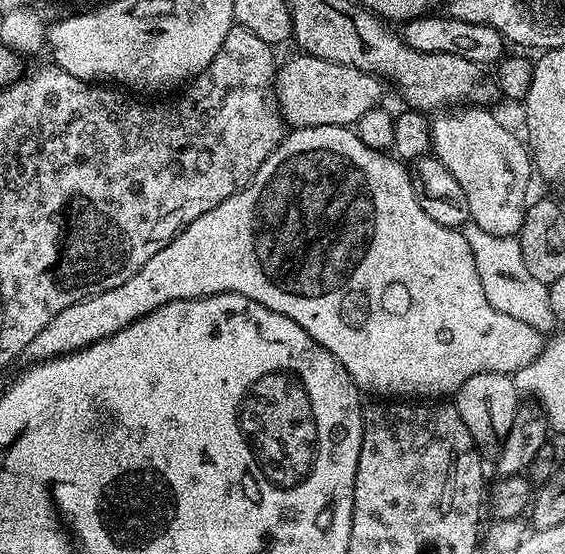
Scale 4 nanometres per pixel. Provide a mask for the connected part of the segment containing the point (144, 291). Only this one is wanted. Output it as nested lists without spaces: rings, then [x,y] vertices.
[[[300,126],[284,137],[278,148],[261,164],[261,168],[257,168],[245,189],[217,204],[217,208],[197,216],[197,220],[190,222],[168,246],[161,248],[161,252],[157,252],[157,256],[153,256],[149,264],[129,276],[125,284],[117,284],[117,288],[109,288],[77,304],[69,304],[69,308],[57,312],[57,316],[53,316],[53,320],[49,320],[49,324],[45,324],[45,328],[41,328],[41,332],[37,332],[31,342],[26,343],[25,349],[31,360],[60,358],[63,354],[73,354],[102,338],[116,334],[130,322],[136,322],[141,316],[161,308],[161,304],[186,298],[206,298],[208,294],[249,296],[249,300],[257,300],[257,304],[265,304],[265,308],[289,316],[289,320],[296,322],[314,342],[321,344],[321,348],[328,350],[343,365],[360,391],[372,390],[375,393],[372,395],[383,400],[439,400],[444,396],[454,395],[461,384],[465,384],[465,380],[478,374],[514,376],[519,369],[533,364],[545,345],[544,331],[498,311],[486,299],[477,264],[474,263],[474,253],[470,251],[464,231],[437,224],[437,220],[431,219],[421,209],[413,192],[412,171],[400,159],[390,153],[369,148],[354,129],[345,126]]]

